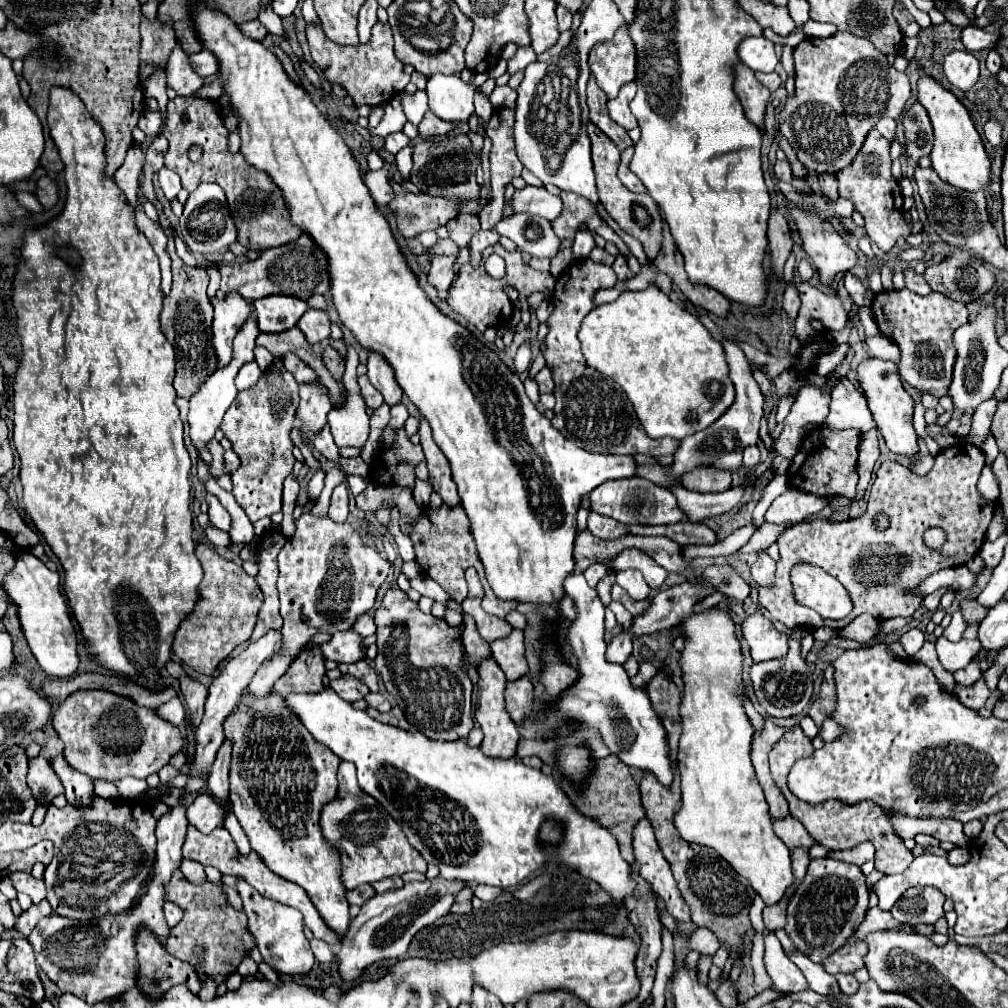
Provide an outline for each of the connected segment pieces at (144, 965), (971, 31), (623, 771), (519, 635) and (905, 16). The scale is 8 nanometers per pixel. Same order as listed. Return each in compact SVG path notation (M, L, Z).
M144 925L136 931L136 953L138 953L138 975L136 975L136 987L140 989L140 993L144 997L148 997L152 1003L160 1001L166 991L174 985L184 983L188 989L200 989L200 979L194 971L194 967L190 963L184 963L176 957L172 957L170 953L166 953L166 949L160 945L160 941L156 939L156 935L146 929Z
M964 27L960 33L960 41L968 51L980 51L996 43L996 35L986 33L984 29L978 29L978 27Z
M608 755L608 757L596 761L594 775L588 781L586 789L574 791L574 787L566 779L560 779L560 787L566 791L568 799L572 799L572 803L580 809L580 813L584 813L586 817L592 817L596 823L606 827L616 837L622 857L630 865L634 865L636 857L634 857L634 849L632 849L632 831L634 831L636 823L646 817L646 811L640 803L640 789L628 771L628 765L624 765L616 755Z
M514 629L508 639L490 643L490 647L492 657L496 659L508 681L516 681L528 673L528 663L524 657L524 633L520 629Z
M896 3L894 5L894 17L898 19L898 25L900 25L900 31L904 33L904 37L914 37L918 33L918 25L914 21L914 17L908 13L908 9L904 9L904 5Z

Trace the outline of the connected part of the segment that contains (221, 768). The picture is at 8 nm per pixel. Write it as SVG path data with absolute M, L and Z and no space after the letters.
M228 739L224 741L224 745L218 751L216 763L210 769L210 777L208 777L208 791L212 793L212 797L220 799L224 803L224 817L228 815L228 767L230 767L230 753L232 753L232 745L228 743Z

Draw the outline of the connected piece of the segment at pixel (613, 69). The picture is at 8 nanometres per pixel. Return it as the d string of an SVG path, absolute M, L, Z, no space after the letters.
M622 25L610 41L596 43L588 53L588 65L598 87L606 93L608 99L614 99L622 85L632 83L636 79L636 47L632 37L628 35L628 25Z

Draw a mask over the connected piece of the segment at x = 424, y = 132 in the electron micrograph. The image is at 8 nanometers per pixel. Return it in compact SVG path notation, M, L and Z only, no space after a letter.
M426 111L422 123L418 125L418 129L420 129L420 137L444 135L444 133L450 133L454 127L456 127L456 123L452 123L452 121L444 121L444 119L438 119L432 111Z

